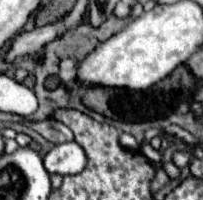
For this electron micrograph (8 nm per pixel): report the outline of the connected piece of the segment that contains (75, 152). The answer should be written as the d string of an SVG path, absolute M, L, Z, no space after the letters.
M76 142L56 144L48 154L44 154L44 166L48 174L78 174L86 166L86 154Z

